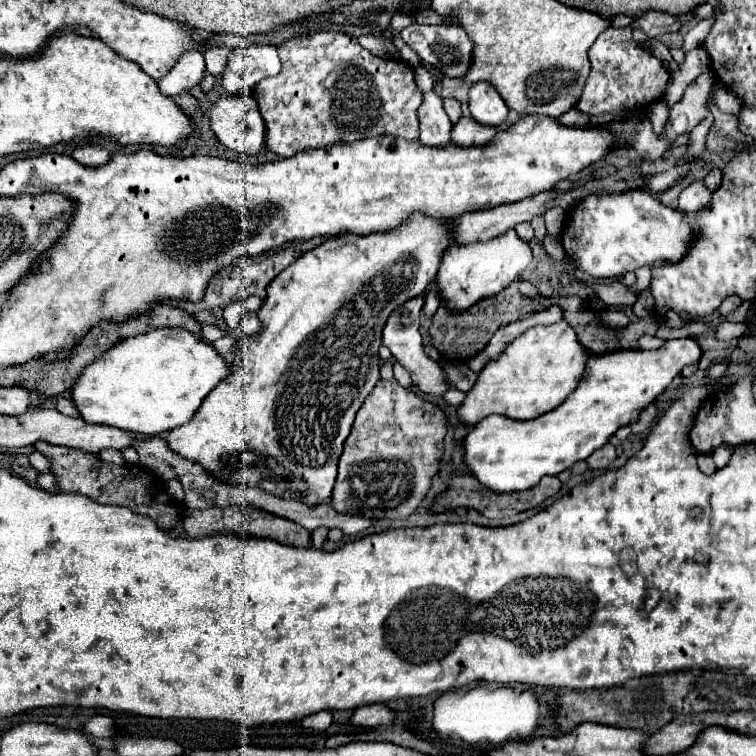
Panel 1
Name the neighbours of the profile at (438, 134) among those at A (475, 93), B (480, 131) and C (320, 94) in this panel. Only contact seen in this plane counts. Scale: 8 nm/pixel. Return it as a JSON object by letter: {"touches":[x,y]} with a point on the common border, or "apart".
{"A":"apart","B":{"touches":[451,133]},"C":{"touches":[417,116]}}

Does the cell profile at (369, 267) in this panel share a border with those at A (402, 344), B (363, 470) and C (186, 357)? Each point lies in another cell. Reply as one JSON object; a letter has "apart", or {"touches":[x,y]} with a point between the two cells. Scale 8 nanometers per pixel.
{"A":{"touches":[392,312]},"B":{"touches":[347,437]},"C":{"touches":[203,399]}}

